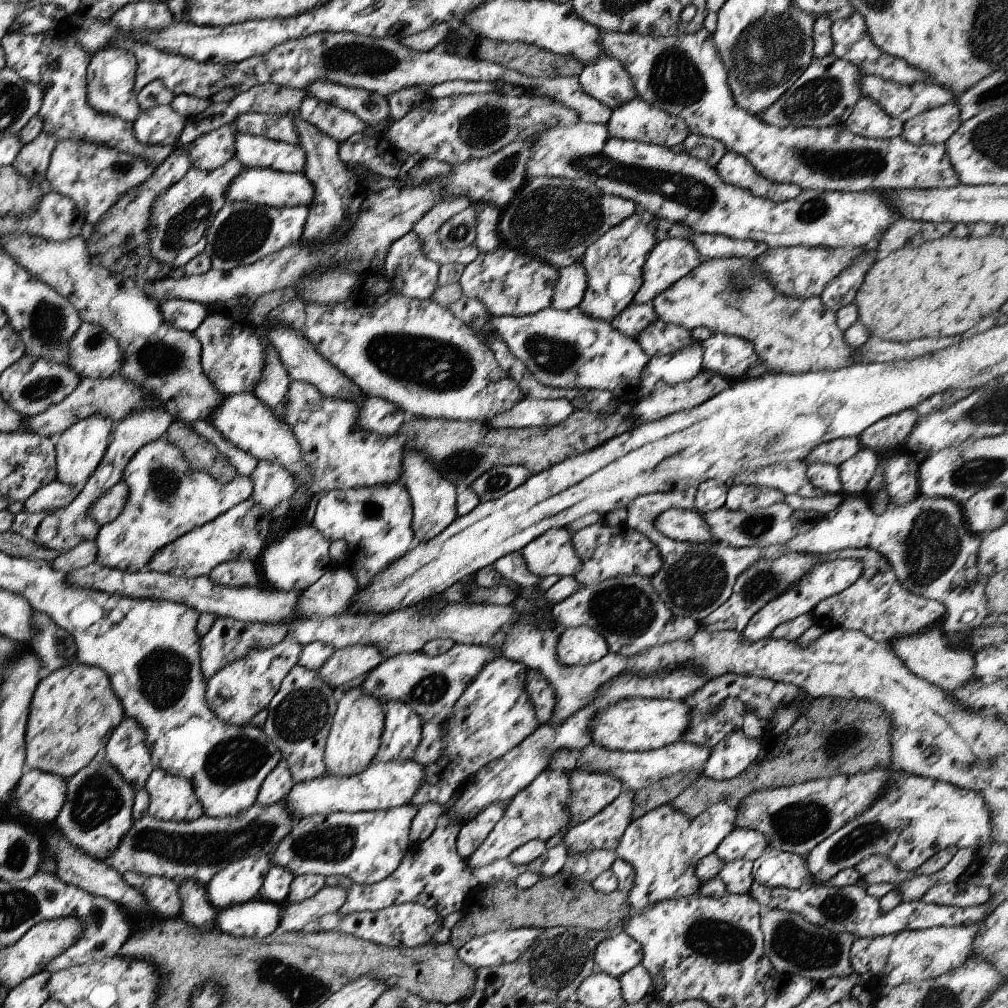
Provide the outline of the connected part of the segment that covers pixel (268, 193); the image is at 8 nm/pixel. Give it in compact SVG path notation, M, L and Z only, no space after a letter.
M252 167L243 170L230 183L226 191L226 201L244 201L267 207L295 207L304 205L309 208L314 200L315 186L308 180L304 171L285 173L274 169Z

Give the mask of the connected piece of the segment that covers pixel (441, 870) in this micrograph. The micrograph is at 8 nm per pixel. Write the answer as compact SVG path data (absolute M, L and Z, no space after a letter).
M442 814L437 827L420 845L404 855L398 868L384 880L371 885L354 884L347 892L346 902L337 910L342 917L362 911L379 911L386 907L398 906L404 903L422 903L428 908L438 909L442 916L454 911L462 911L463 903L476 887L492 885L496 881L514 881L524 872L536 872L541 878L553 877L564 870L568 857L567 846L557 844L554 848L544 851L536 860L527 865L511 866L506 863L470 869L467 860L460 858L457 851L457 836L466 822L455 821Z

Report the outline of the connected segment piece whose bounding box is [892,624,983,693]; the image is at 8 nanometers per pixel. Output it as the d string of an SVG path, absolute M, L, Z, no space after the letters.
M940 624L919 633L896 638L892 644L897 657L900 657L916 676L938 685L946 692L952 693L970 681L983 680L975 678L975 652L968 647L963 650L951 649L944 640Z

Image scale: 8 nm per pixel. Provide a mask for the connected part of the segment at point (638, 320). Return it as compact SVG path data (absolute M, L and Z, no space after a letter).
M630 303L617 317L614 317L609 323L618 332L627 337L637 339L638 335L653 322L656 322L659 316L653 309L652 303L639 305Z

